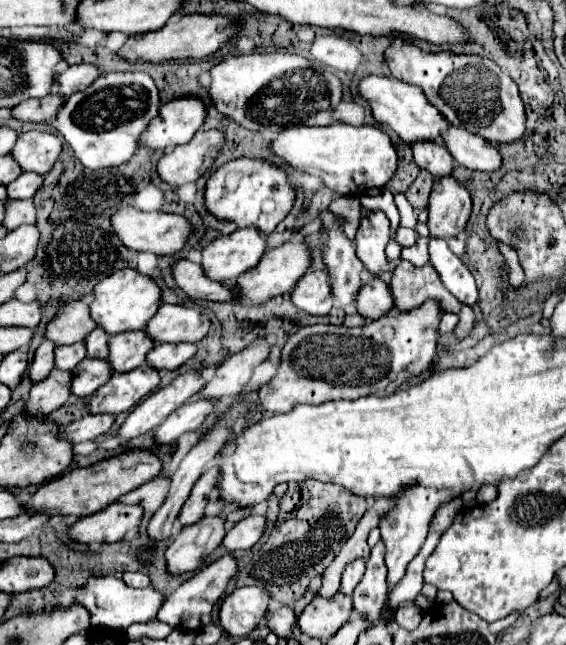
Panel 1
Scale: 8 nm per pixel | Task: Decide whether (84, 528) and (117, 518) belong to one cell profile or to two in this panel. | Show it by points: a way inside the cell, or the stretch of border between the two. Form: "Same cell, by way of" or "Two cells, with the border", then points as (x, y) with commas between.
Same cell, by way of (101, 521)

